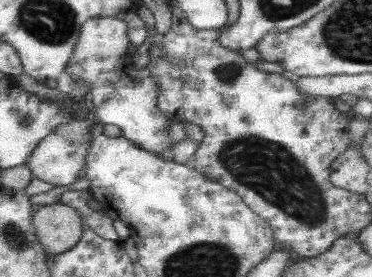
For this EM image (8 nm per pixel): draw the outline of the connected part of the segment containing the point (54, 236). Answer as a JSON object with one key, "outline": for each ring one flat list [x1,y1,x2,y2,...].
{"outline":[[61,202,39,206,32,212,31,223,45,254,52,256,73,248,81,236,79,212]]}

